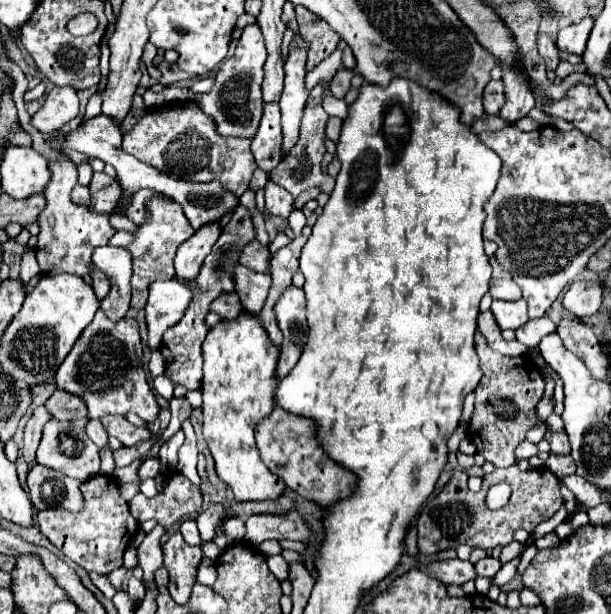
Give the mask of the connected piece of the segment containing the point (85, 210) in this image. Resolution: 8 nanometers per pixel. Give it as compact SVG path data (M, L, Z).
M67 157L59 163L55 163L55 161L49 161L49 163L51 163L53 179L45 189L47 205L37 221L41 225L39 241L35 247L37 263L41 267L41 273L51 275L51 277L61 275L61 273L73 273L79 277L91 275L93 249L99 245L107 245L109 239L115 235L115 229L111 227L107 213L103 213L103 215L91 213L89 207L71 203L71 189L77 185L77 173L75 173L77 167Z

